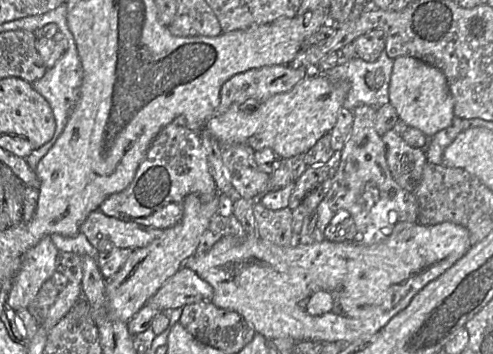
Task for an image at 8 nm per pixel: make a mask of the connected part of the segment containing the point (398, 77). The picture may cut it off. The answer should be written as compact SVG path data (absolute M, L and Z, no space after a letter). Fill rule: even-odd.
M400 56L394 59L389 83L389 104L408 127L417 128L428 138L447 128L455 118L454 100L444 73L419 59Z

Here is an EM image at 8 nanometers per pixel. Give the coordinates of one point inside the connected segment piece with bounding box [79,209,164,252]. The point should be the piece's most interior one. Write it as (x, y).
(104, 233)

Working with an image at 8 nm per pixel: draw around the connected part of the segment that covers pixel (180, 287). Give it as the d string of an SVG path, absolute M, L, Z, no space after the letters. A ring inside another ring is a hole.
M183 266L148 300L147 304L160 311L183 308L186 305L204 301L211 301L213 288L205 280L200 278L193 270Z

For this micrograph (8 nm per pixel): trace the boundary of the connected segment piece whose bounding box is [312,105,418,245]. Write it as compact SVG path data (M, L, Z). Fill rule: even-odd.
M368 105L352 110L352 130L339 152L332 186L312 216L316 227L322 226L323 240L373 245L417 223L417 198L414 192L401 188L391 175L385 144L375 129L376 110Z

